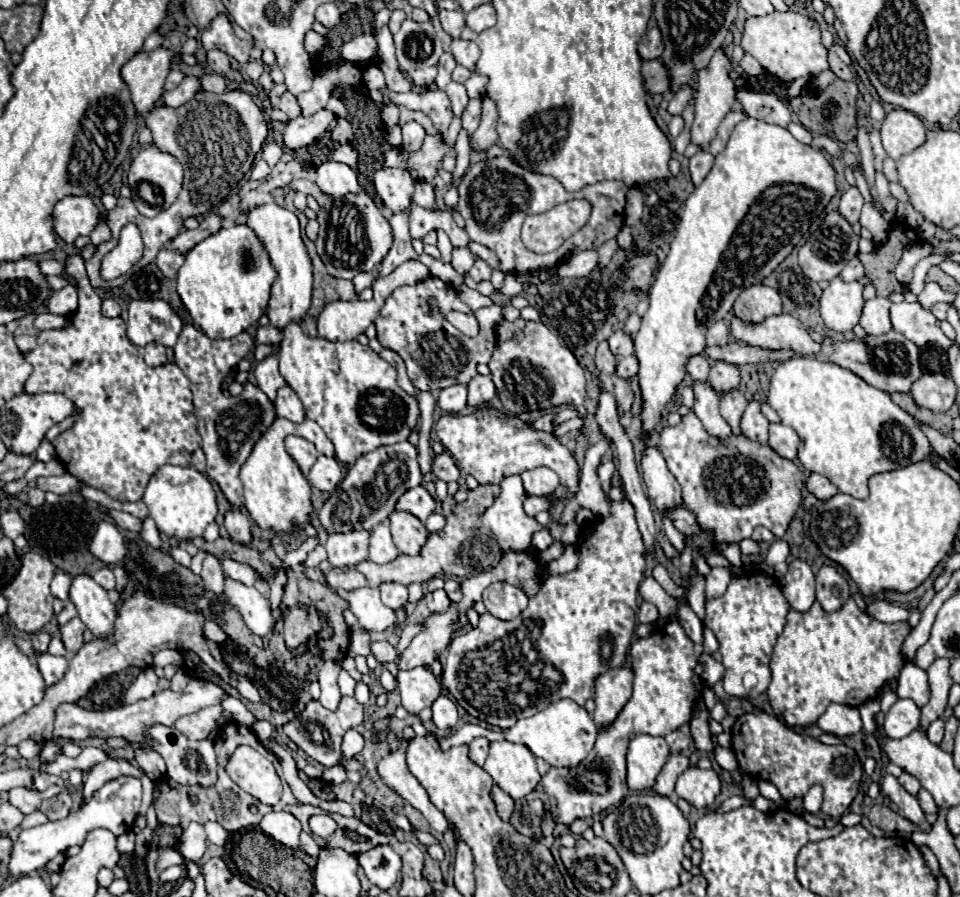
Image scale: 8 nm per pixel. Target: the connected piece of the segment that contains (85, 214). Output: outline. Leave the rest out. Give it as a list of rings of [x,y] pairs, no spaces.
[[[66,196],[56,204],[52,218],[56,234],[72,244],[78,236],[90,236],[100,222],[100,208],[90,196]]]

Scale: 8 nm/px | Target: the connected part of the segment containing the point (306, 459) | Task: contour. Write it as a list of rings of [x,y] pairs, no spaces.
[[[288,436],[284,440],[284,444],[286,444],[286,452],[294,458],[298,468],[306,476],[310,472],[312,464],[316,462],[316,458],[318,458],[318,450],[314,448],[314,444],[304,440],[304,438],[298,438],[298,436]]]

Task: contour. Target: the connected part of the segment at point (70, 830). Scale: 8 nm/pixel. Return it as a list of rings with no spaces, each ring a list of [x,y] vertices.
[[[116,778],[106,782],[90,800],[88,804],[80,806],[76,812],[72,812],[68,818],[58,822],[46,822],[42,826],[22,830],[12,846],[12,856],[8,864],[8,876],[16,878],[20,874],[30,874],[34,870],[42,870],[48,860],[52,860],[56,854],[66,852],[70,846],[80,846],[86,838],[86,832],[94,828],[106,828],[112,834],[120,836],[128,832],[134,826],[138,806],[142,800],[142,784],[138,778]]]

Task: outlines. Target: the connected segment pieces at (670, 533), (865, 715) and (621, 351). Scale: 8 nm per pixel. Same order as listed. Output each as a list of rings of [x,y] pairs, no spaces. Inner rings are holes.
[[[664,518],[664,532],[666,532],[668,540],[672,542],[672,546],[674,546],[678,552],[682,552],[684,546],[686,546],[686,540],[684,540],[684,536],[672,526],[672,522],[670,522],[668,518]]]
[[[876,696],[876,700],[868,700],[868,704],[862,704],[858,710],[860,710],[862,722],[864,722],[864,732],[874,734],[876,732],[876,714],[880,712],[880,696]]]
[[[614,332],[610,338],[608,338],[608,344],[610,344],[610,350],[616,358],[622,358],[622,356],[630,356],[634,354],[634,344],[632,344],[632,338],[626,336],[624,332]]]

